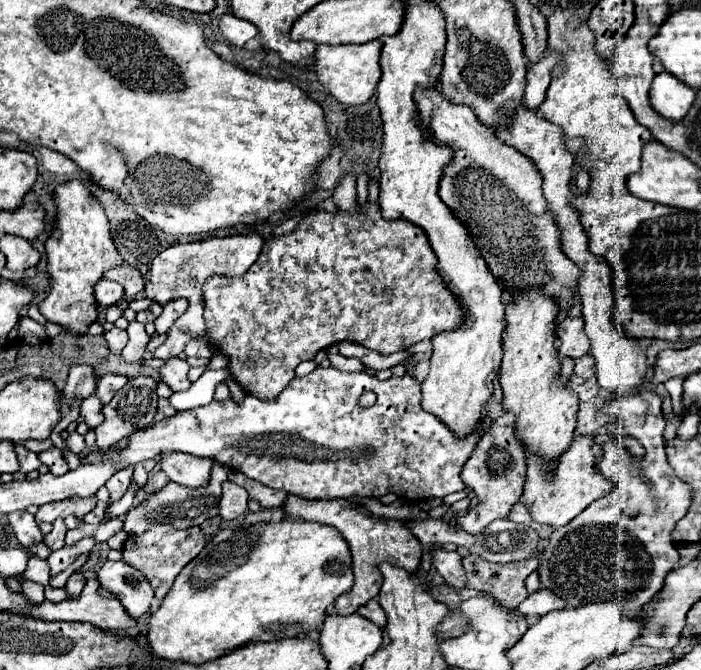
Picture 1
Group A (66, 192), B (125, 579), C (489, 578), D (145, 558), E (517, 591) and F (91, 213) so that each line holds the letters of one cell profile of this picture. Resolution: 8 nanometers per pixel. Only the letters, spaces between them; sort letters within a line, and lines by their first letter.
A F
B
C E
D

